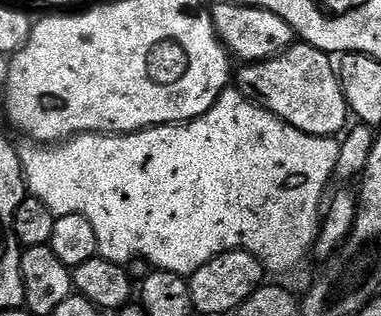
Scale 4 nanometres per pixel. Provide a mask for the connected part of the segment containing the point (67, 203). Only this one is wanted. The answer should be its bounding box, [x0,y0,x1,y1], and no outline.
[17,87,340,278]

